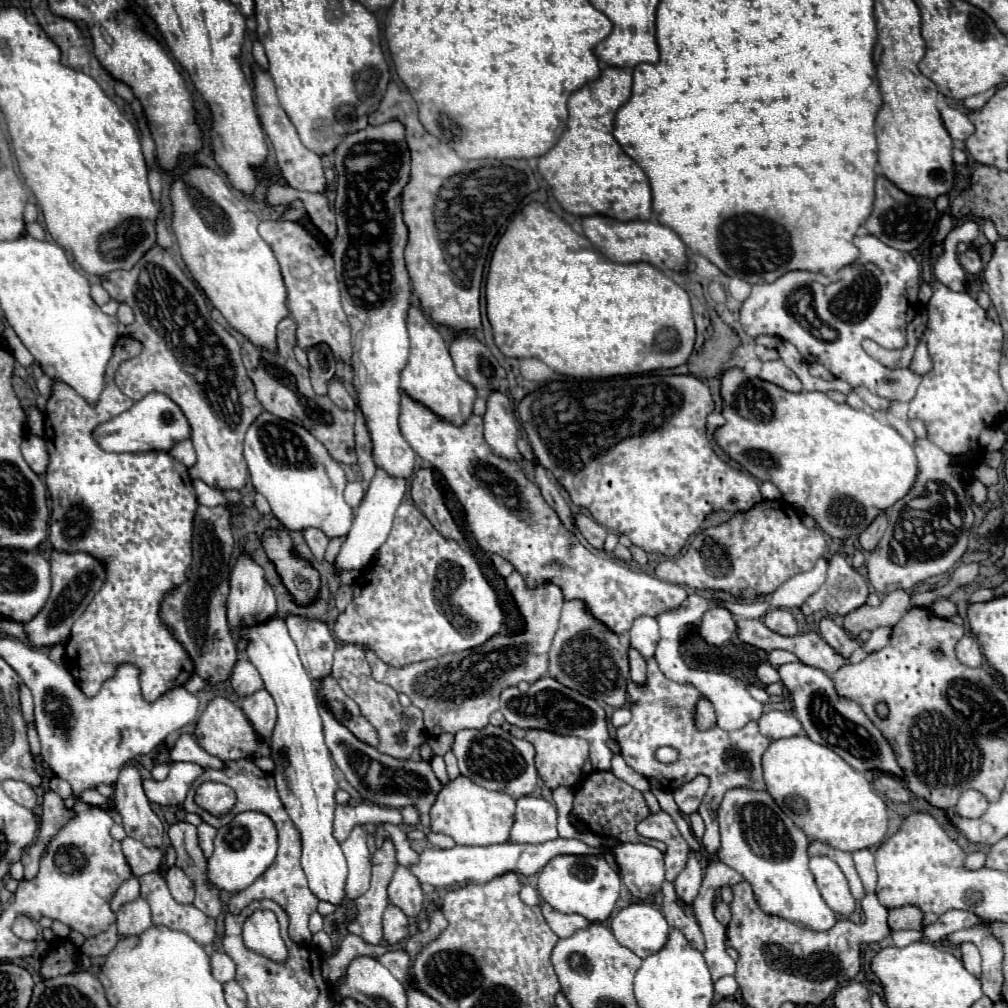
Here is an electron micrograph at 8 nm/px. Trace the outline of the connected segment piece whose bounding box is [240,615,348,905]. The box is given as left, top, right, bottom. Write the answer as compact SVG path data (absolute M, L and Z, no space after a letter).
M272 615L256 625L242 625L240 637L248 643L244 649L248 661L260 671L264 687L270 691L278 707L278 721L270 739L272 761L276 763L274 779L278 795L302 835L302 869L308 877L312 893L318 899L340 905L344 901L348 867L344 853L332 835L336 807L334 791L338 785L334 779L334 761L322 735L316 685L302 667L286 623L278 615Z

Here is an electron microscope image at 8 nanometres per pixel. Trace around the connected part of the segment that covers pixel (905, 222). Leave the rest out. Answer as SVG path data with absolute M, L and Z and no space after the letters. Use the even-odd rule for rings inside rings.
M886 177L876 179L876 201L874 201L874 211L866 219L864 227L868 229L870 235L878 237L882 243L900 249L900 251L914 251L918 249L924 239L930 235L930 231L936 227L938 221L938 211L934 207L934 201L922 199L922 197L912 197L904 191L900 191L896 185L892 185Z

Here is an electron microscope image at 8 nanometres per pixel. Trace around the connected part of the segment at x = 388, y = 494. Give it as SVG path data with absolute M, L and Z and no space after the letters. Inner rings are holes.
M376 469L376 475L372 477L368 489L366 489L366 495L362 499L362 503L356 507L356 519L354 519L354 525L346 537L346 541L342 543L342 549L334 561L334 571L336 575L340 575L342 571L352 571L352 569L366 569L376 551L380 549L380 545L386 541L388 533L390 533L390 527L392 527L392 519L394 519L394 513L396 513L396 507L400 505L402 497L404 497L404 491L406 491L406 479L400 479L400 477L392 477L388 475L384 469Z

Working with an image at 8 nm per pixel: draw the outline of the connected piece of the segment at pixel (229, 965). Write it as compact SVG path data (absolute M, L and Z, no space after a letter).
M214 953L210 957L210 963L212 963L212 975L216 977L216 981L228 983L236 977L236 965L226 953Z

